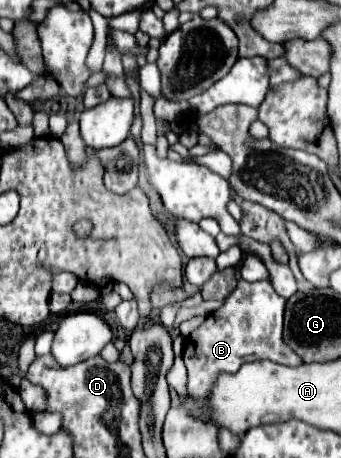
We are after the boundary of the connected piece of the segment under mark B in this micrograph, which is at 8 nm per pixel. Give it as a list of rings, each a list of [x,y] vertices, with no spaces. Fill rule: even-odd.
[[[238,280],[236,290],[214,310],[204,324],[186,338],[184,364],[188,368],[188,390],[196,398],[208,398],[220,374],[236,374],[242,364],[254,360],[272,360],[278,364],[300,366],[302,360],[282,340],[284,304],[270,282]]]

